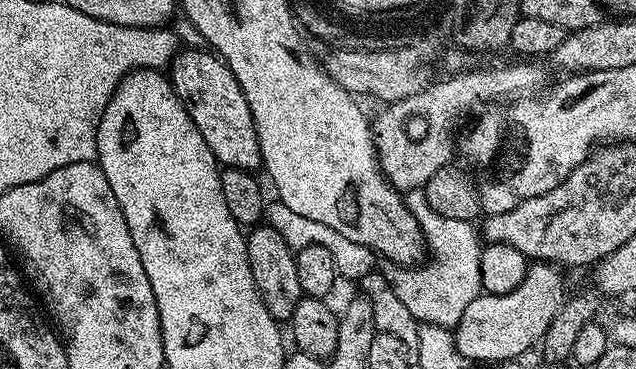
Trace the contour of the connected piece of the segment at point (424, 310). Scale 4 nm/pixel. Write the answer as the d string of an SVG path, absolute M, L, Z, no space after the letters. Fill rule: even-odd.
M424 189L408 190L404 198L414 218L422 225L431 262L413 267L389 264L384 267L384 276L393 293L419 323L452 329L460 322L465 308L483 292L480 274L482 245L478 229L472 222L450 219L433 211L428 207Z

